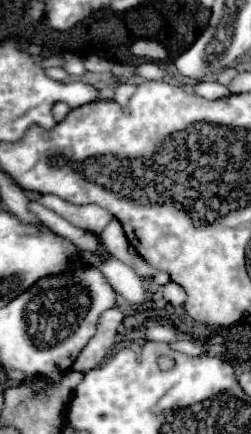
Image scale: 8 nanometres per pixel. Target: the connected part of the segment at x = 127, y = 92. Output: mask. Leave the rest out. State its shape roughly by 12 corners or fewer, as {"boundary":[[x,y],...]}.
{"boundary":[[123,82],[115,88],[115,100],[121,106],[133,96],[135,82]]}

